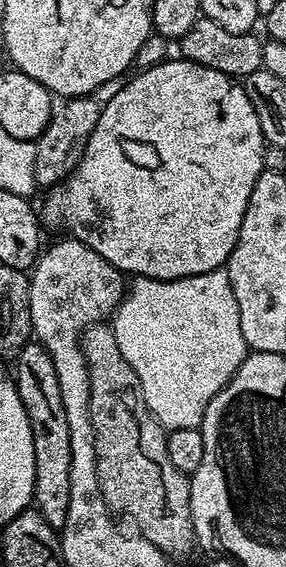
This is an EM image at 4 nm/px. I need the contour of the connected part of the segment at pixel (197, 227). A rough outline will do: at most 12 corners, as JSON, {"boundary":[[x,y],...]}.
{"boundary":[[175,58],[100,108],[42,219],[128,277],[221,270],[264,134]]}

